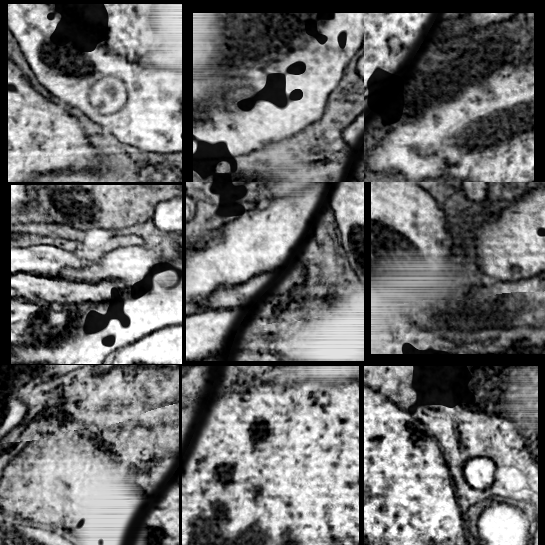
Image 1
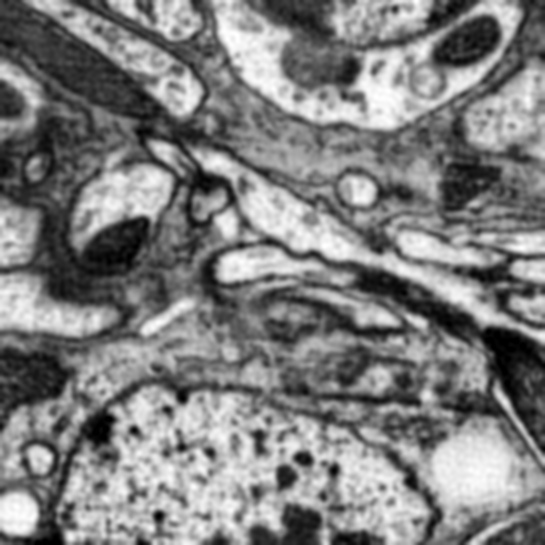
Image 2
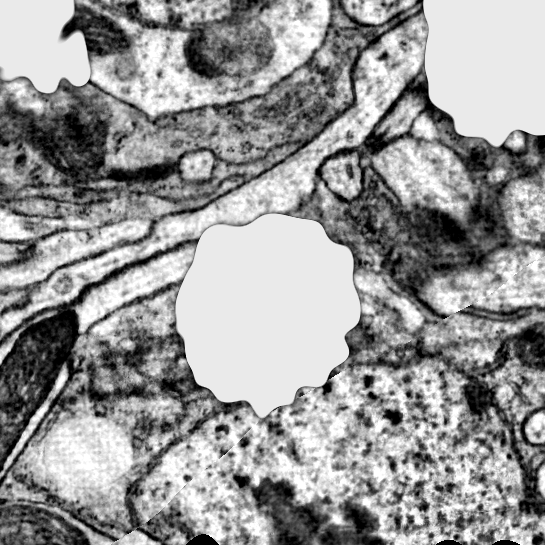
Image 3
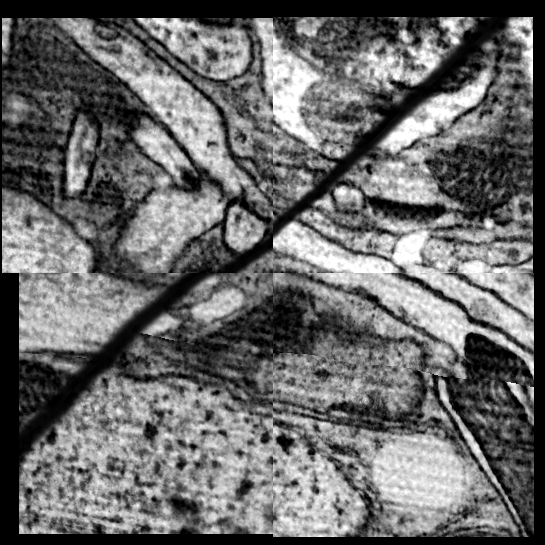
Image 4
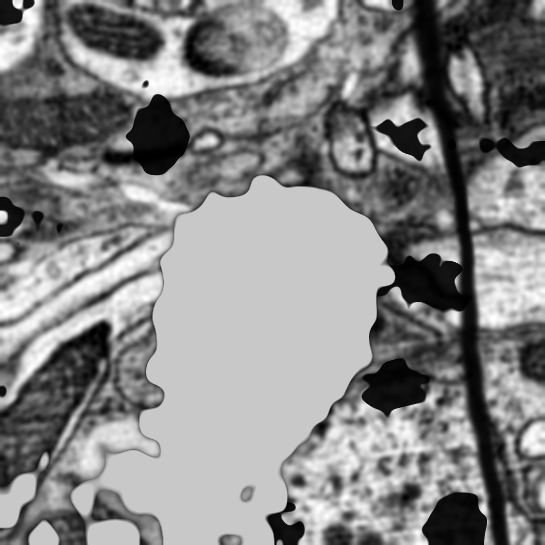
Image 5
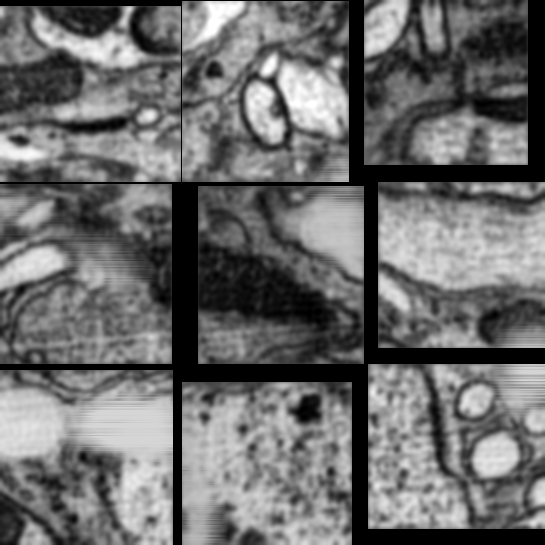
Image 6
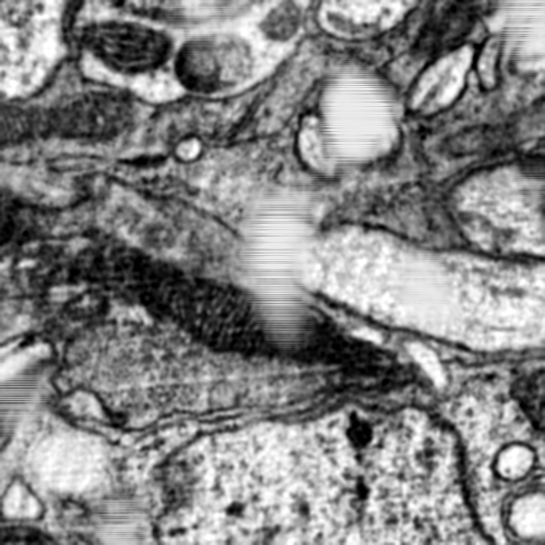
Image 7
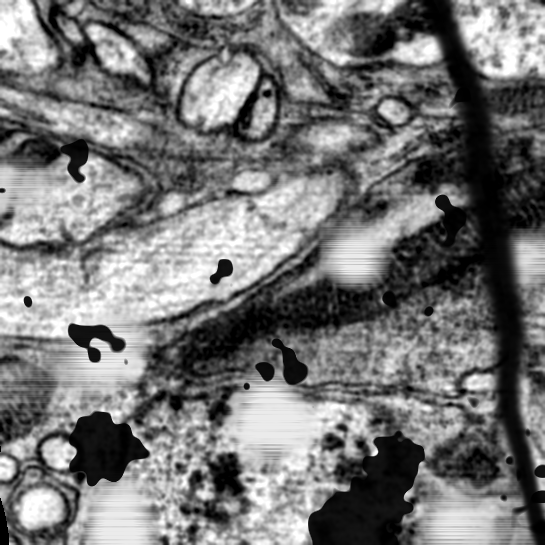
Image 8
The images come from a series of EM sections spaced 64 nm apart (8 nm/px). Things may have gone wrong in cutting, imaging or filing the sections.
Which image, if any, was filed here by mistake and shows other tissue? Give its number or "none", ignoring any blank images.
none

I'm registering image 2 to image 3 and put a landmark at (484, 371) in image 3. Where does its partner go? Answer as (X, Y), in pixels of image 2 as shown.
(92, 403)

